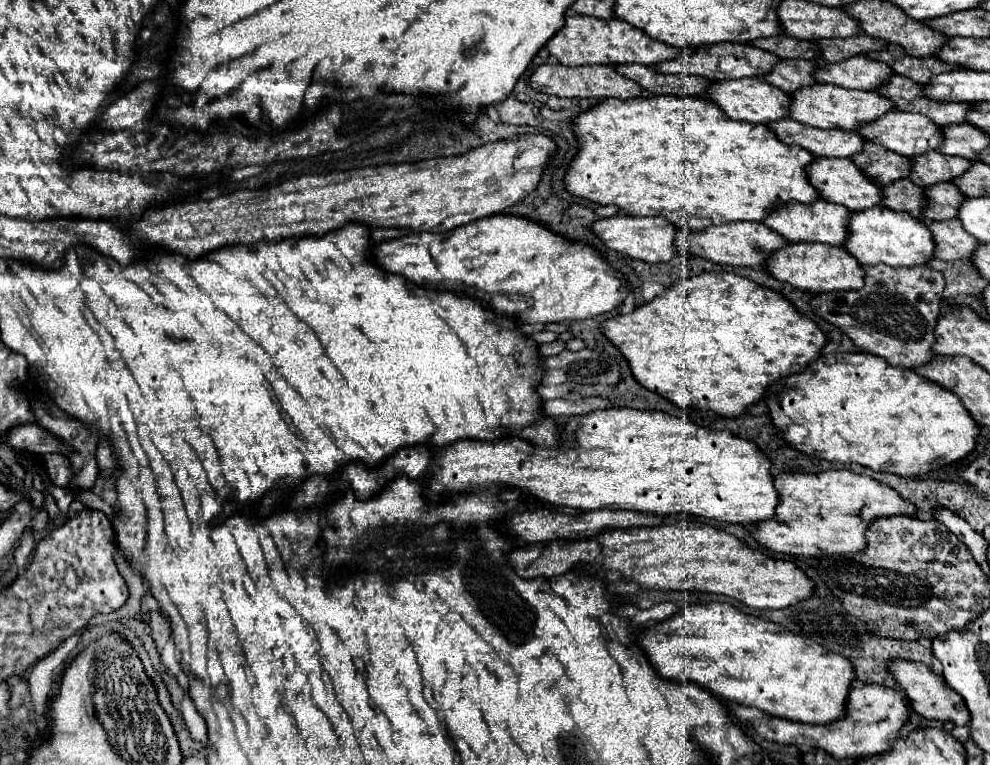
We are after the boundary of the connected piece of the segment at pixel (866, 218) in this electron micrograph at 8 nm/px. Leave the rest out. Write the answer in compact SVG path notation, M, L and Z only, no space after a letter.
M880 205L852 211L850 215L844 249L852 253L852 257L856 257L862 265L924 265L928 259L932 259L932 235L920 219L912 219L906 213L896 213Z

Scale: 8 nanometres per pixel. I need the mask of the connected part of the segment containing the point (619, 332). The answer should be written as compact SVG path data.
M702 273L678 279L664 293L636 307L632 313L602 321L600 331L624 355L634 379L642 387L660 393L680 407L714 411L722 417L746 413L746 407L760 401L770 383L804 369L826 345L826 335L818 325L800 315L780 293L734 273Z

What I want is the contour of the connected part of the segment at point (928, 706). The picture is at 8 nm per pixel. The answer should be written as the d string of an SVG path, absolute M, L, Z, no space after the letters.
M892 659L888 661L888 673L894 677L894 681L904 691L910 707L924 719L936 719L942 723L950 721L954 725L968 725L970 713L964 705L964 699L954 689L950 689L944 677L936 675L928 665L918 663L918 661L908 661L908 659Z

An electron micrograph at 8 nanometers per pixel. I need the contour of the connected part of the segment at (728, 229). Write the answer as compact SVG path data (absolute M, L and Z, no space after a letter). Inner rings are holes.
M736 221L736 223L724 223L724 225L708 225L702 231L692 229L680 229L676 237L676 247L684 255L694 255L708 259L712 263L720 265L744 265L744 267L756 267L762 265L768 259L768 253L784 247L784 239L768 229L764 223L756 221Z

